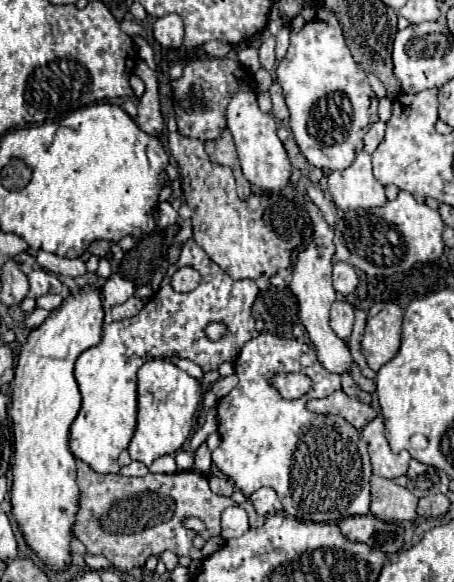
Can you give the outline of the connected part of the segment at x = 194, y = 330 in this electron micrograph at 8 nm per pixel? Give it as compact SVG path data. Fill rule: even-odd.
M189 239L181 249L179 261L167 269L159 291L141 313L103 325L101 343L79 355L75 363L75 379L83 405L69 431L71 453L97 473L119 473L117 457L127 449L137 425L137 371L141 365L151 359L179 357L197 363L207 373L215 371L221 363L233 361L241 345L259 335L251 315L257 293L259 289L253 279L231 279L217 263L207 259L207 253L193 239ZM185 265L199 269L203 279L191 293L173 293L169 279ZM211 321L223 321L229 329L227 337L221 341L209 341L203 327Z

